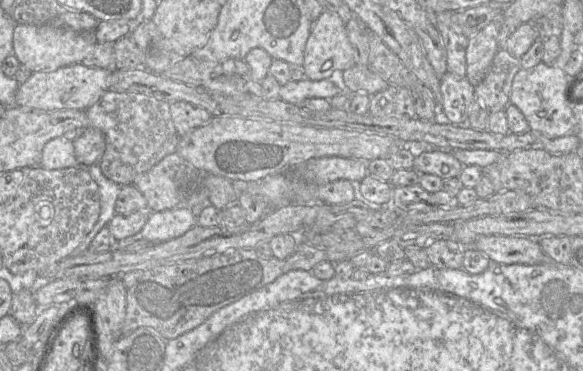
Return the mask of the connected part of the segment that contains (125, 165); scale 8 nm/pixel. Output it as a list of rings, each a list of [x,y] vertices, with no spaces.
[[[107,90],[99,100],[86,109],[90,127],[100,130],[105,136],[105,152],[100,161],[102,173],[120,186],[133,184],[135,178],[150,171],[164,157],[177,151],[180,137],[174,126],[170,103],[138,92]]]

